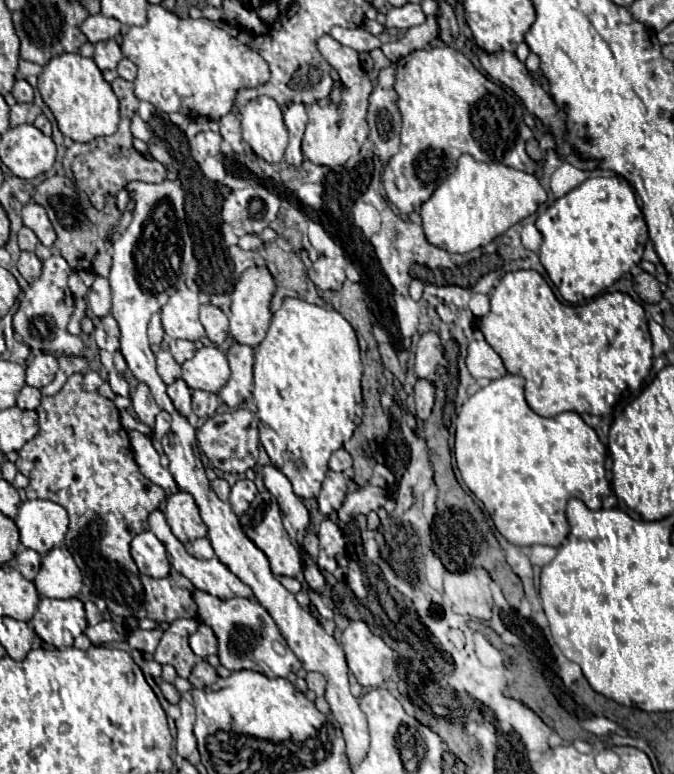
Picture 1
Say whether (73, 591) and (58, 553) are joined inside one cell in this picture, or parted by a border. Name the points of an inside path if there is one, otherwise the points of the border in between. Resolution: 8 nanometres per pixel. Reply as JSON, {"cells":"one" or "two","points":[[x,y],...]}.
{"cells":"one","points":[[58,573]]}

